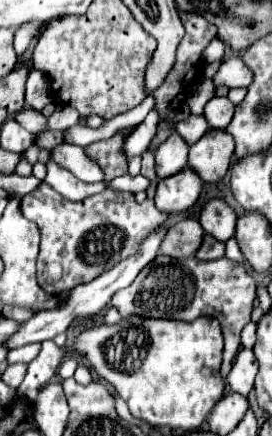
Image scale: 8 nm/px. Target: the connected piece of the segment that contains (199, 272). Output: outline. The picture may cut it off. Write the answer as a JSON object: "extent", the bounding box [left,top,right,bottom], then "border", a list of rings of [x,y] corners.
{"extent":[113,255,255,395],"border":[[[157,255],[137,279],[113,295],[113,305],[121,315],[141,315],[141,317],[161,317],[161,319],[179,319],[195,321],[201,315],[215,317],[221,323],[225,335],[225,351],[221,363],[221,375],[225,381],[225,395],[229,393],[227,375],[231,371],[233,359],[241,349],[241,329],[251,321],[251,311],[255,303],[255,279],[245,269],[243,263],[231,263],[223,257],[217,261],[201,261],[197,257],[173,259],[167,255]]]}

